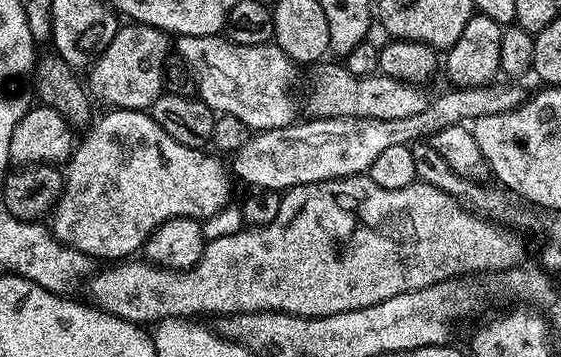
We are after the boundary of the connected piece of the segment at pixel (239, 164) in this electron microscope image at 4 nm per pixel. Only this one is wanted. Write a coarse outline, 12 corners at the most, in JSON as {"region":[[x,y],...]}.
{"region":[[499,82],[432,98],[425,113],[314,117],[260,131],[229,167],[249,188],[370,172],[410,145],[521,102]]}

